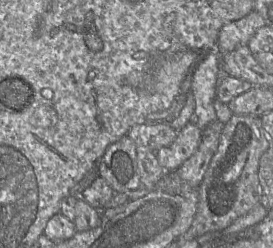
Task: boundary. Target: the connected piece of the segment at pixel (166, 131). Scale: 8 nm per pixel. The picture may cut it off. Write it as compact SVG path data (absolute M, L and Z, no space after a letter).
M159 122L155 124L137 124L130 128L127 135L136 146L145 146L156 153L162 147L171 145L178 131L170 123Z

